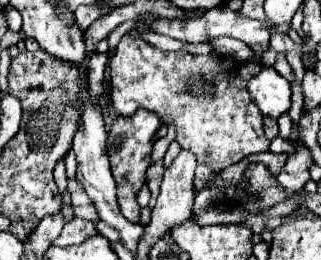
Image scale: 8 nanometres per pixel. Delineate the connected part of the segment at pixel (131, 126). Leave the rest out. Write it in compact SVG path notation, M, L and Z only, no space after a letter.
M137 111L133 117L117 117L109 139L107 139L107 153L111 159L111 171L117 183L117 199L123 217L127 217L131 223L139 223L141 219L141 207L137 205L135 197L139 189L145 185L145 171L151 165L151 149L153 139L161 127L161 119L153 115L153 111Z

